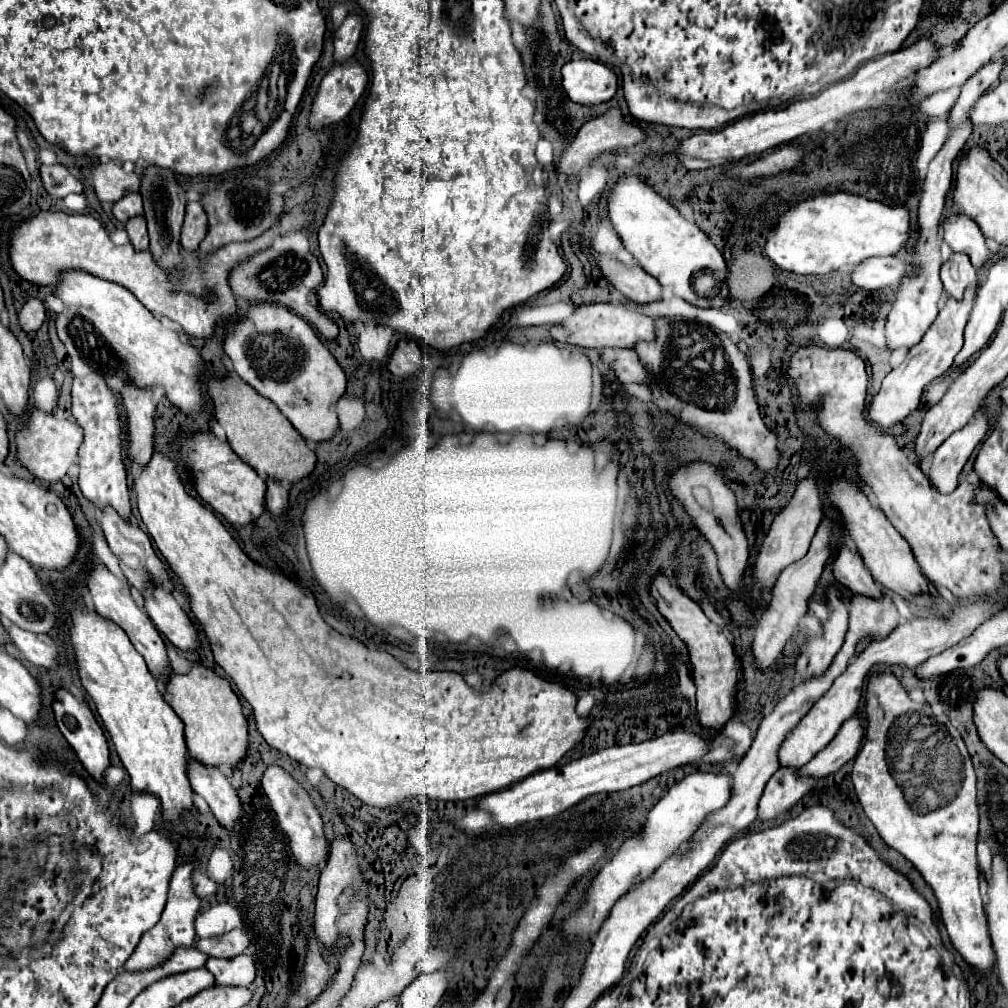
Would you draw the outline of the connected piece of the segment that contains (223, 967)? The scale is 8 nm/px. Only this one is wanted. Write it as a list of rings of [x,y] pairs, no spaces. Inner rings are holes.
[[[247,954],[229,960],[209,958],[205,968],[215,976],[215,986],[249,986],[255,980],[255,964]]]

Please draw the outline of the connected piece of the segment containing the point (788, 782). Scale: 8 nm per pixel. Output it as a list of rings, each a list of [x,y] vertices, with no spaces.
[[[779,768],[763,790],[757,808],[757,818],[761,822],[767,822],[787,814],[807,792],[811,792],[815,782],[815,778],[801,776],[799,768]]]

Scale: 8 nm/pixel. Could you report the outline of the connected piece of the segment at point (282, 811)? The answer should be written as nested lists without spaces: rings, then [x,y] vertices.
[[[269,766],[263,774],[261,786],[265,796],[269,798],[269,806],[277,818],[279,828],[289,840],[289,848],[295,862],[305,870],[325,866],[325,862],[329,860],[329,840],[323,834],[323,818],[309,792],[281,766]]]

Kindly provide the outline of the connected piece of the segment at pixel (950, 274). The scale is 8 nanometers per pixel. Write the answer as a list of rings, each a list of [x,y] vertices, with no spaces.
[[[953,254],[951,260],[941,266],[941,282],[945,292],[957,300],[963,298],[967,288],[977,286],[979,272],[969,262],[969,256]]]

